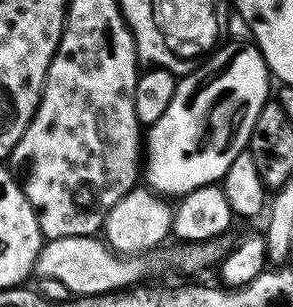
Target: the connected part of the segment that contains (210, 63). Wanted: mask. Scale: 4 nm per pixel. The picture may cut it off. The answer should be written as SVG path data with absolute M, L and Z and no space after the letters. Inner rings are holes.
M253 41L228 42L227 46L219 45L192 73L177 79L168 108L164 108L160 120L149 123L150 135L144 138L144 182L156 195L181 196L201 186L221 183L232 160L249 147L253 126L272 94L272 75Z

